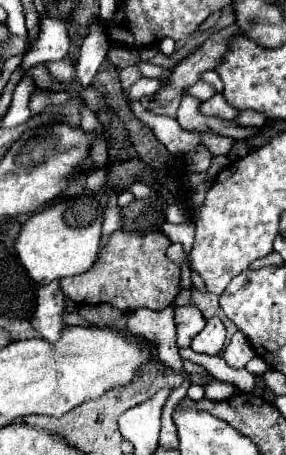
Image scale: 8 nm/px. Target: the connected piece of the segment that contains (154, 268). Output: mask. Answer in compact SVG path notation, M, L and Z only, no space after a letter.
M118 230L114 232L108 248L98 258L92 270L64 278L62 290L64 294L78 304L110 304L122 312L132 312L136 308L164 310L176 296L180 294L180 264L166 258L166 250L170 240L162 232L150 234L132 234Z

